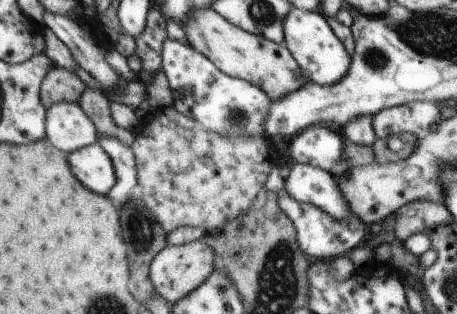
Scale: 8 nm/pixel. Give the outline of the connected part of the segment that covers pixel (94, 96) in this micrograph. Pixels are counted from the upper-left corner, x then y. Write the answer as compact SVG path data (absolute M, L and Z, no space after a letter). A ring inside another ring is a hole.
M86 86L78 104L84 108L85 113L95 122L98 137L101 137L101 135L115 137L115 139L121 141L123 145L131 146L134 139L134 132L121 129L121 127L113 122L113 118L111 118L110 101L101 91Z

